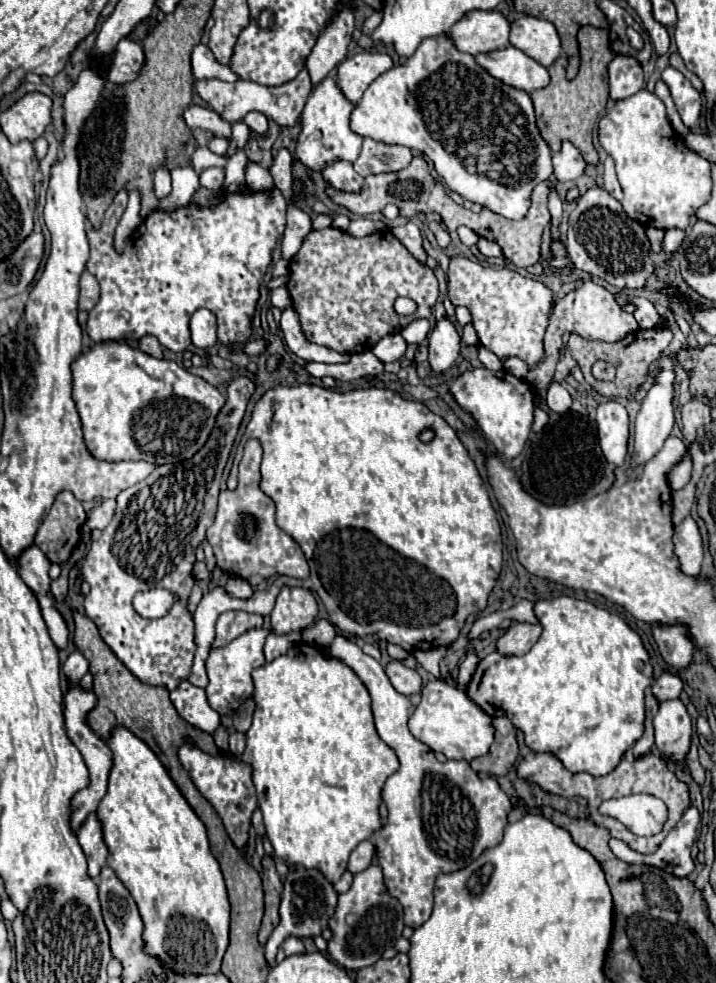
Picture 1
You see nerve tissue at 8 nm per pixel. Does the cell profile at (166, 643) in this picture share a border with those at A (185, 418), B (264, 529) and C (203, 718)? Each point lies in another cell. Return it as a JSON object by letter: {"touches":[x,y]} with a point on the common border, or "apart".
{"A":{"touches":[204,442]},"B":{"touches":[215,515]},"C":{"touches":[178,685]}}

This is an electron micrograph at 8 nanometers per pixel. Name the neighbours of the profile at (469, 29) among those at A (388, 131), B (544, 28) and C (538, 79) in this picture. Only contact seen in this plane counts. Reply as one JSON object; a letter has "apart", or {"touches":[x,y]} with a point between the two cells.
{"A":{"touches":[459,49]},"B":{"touches":[509,34]},"C":{"touches":[493,51]}}

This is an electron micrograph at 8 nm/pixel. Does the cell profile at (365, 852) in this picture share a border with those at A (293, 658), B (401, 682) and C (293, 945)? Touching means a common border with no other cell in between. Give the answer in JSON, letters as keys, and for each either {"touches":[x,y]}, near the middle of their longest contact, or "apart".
{"A":{"touches":[353,849]},"B":"apart","C":"apart"}

